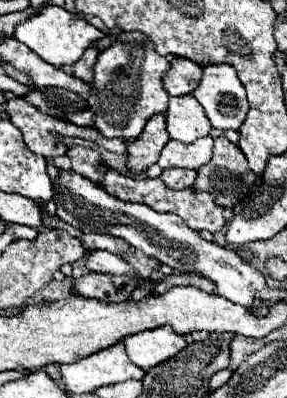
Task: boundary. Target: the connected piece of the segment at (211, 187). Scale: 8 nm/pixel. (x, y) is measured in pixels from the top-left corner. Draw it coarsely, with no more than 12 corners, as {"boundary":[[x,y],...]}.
{"boundary":[[215,139],[193,187],[235,207],[257,175],[235,143]]}

